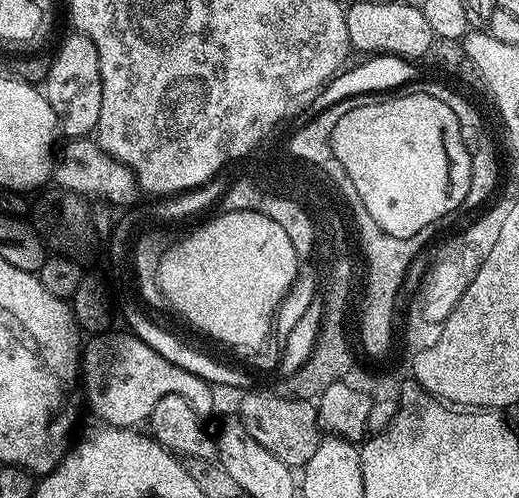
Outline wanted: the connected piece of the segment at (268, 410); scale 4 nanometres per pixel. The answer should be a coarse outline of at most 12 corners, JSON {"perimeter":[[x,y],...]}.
{"perimeter":[[248,391],[238,420],[282,463],[322,440],[311,400]]}

